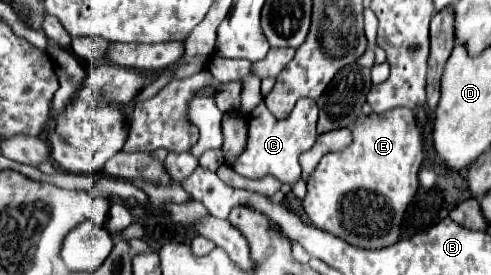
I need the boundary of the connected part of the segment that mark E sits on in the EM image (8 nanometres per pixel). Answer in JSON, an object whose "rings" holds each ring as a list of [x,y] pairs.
{"rings":[[[395,107],[381,115],[361,115],[353,127],[353,143],[345,151],[327,153],[307,181],[303,209],[311,223],[359,249],[383,249],[399,241],[405,211],[419,189],[419,169],[425,159],[423,129],[407,107]]]}

